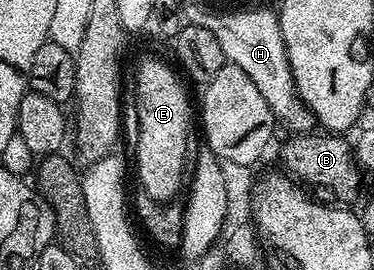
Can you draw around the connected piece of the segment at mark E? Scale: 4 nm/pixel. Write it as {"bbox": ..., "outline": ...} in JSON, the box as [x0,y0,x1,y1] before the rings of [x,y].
{"bbox":[135,59,192,204],"outline":[[[143,59],[135,71],[135,115],[139,118],[139,136],[135,139],[135,175],[143,186],[144,194],[165,204],[176,198],[179,186],[183,183],[183,187],[185,183],[183,146],[187,107],[192,103],[179,80],[180,72],[172,67],[163,59]]]}

